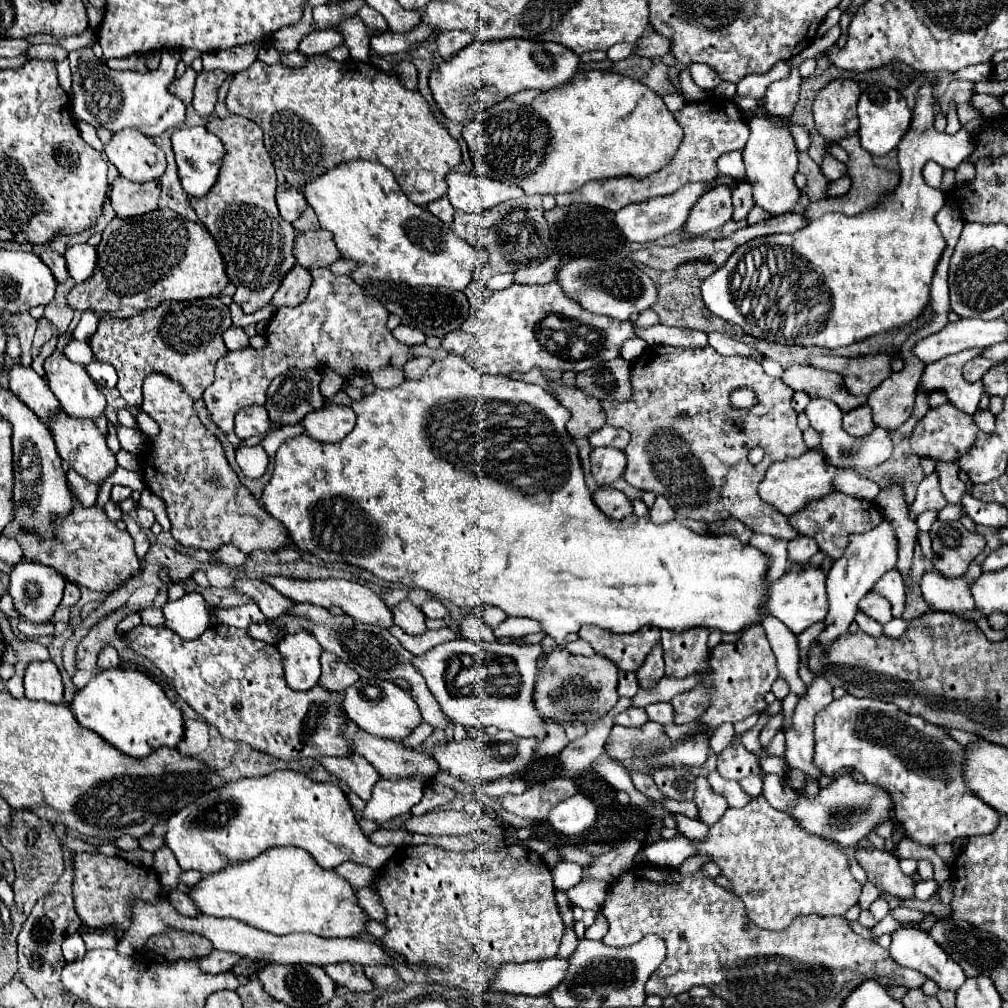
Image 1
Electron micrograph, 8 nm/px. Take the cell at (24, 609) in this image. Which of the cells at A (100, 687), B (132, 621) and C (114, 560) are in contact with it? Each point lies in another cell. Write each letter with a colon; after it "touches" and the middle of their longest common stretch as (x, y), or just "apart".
A: apart
B: apart
C: touches (51, 567)

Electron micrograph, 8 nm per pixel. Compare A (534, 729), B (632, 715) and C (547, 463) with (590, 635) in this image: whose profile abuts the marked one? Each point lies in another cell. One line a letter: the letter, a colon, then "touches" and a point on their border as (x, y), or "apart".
A: apart
B: apart
C: touches (618, 632)

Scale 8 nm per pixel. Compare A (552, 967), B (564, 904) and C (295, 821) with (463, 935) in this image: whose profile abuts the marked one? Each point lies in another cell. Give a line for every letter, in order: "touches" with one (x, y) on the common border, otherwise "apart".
A: touches (517, 963)
B: touches (558, 909)
C: touches (387, 860)

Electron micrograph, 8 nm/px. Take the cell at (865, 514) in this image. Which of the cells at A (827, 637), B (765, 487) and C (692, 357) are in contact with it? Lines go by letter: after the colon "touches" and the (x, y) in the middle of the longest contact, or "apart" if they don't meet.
A: touches (855, 535)
B: touches (809, 503)
C: touches (790, 525)

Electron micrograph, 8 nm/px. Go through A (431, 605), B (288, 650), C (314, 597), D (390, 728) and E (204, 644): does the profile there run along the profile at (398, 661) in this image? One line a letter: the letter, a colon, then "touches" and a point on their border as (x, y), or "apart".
A: apart
B: touches (310, 634)
C: touches (364, 623)
D: touches (377, 679)
E: touches (260, 639)

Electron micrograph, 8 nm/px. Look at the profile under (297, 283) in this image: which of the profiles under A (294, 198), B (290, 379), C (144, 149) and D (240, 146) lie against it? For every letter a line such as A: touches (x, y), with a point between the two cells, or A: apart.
A: apart
B: apart
C: apart
D: touches (282, 281)

